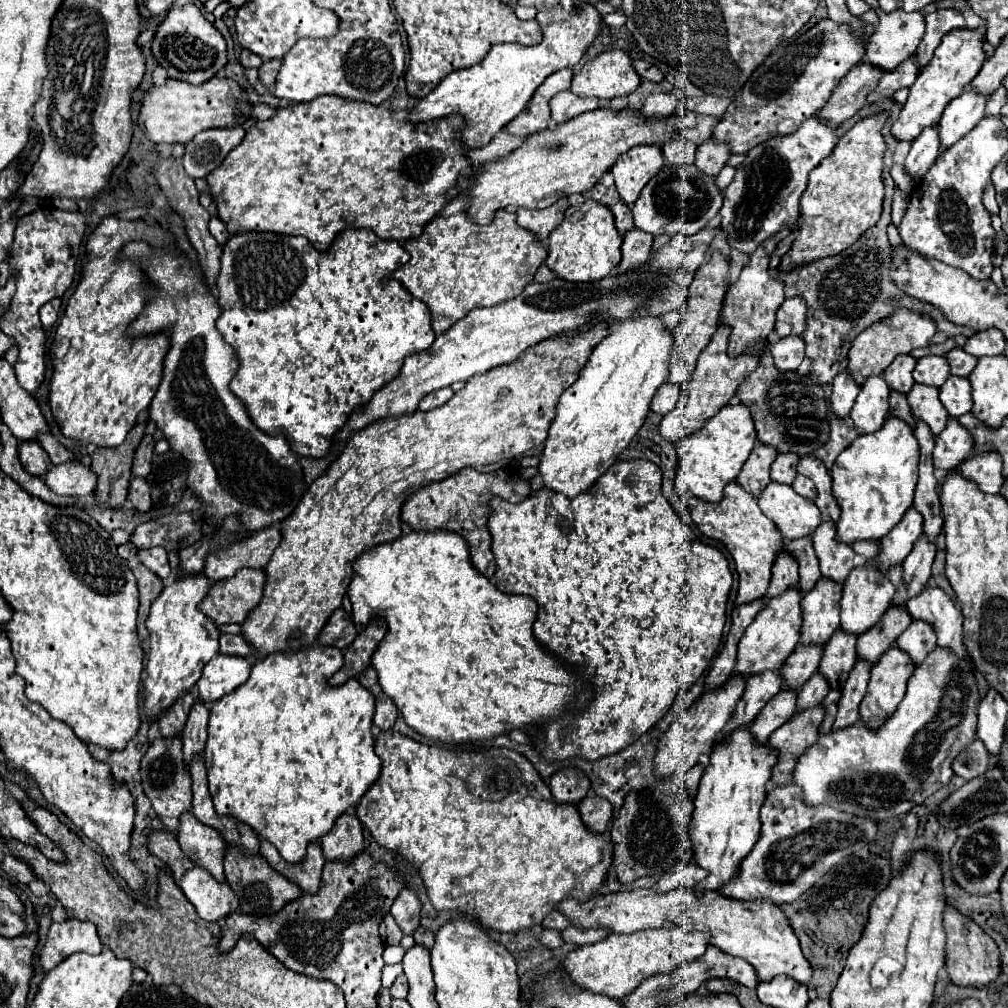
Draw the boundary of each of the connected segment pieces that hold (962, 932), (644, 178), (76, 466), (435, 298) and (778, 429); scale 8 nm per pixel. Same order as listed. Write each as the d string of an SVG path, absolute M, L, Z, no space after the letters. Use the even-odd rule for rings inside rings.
M947 905L945 909L945 931L947 931L947 973L959 987L983 987L995 983L1001 975L1001 953L997 943L973 921L965 919L959 911Z
M639 145L623 153L613 165L613 177L623 203L633 205L647 181L663 167L661 145Z
M77 461L51 467L43 479L51 491L65 497L93 495L97 487L97 475Z
M499 209L489 225L475 223L465 211L455 213L451 217L435 217L431 219L423 233L417 239L409 239L405 243L405 249L409 251L411 259L403 267L399 267L393 277L401 281L407 291L411 291L413 297L427 303L433 315L433 331L435 335L445 333L455 325L459 319L463 319L471 309L477 307L491 307L499 305L503 301L509 301L517 297L531 281L537 271L537 267L545 261L547 251L543 247L543 241L539 237L523 227L517 225L517 215L509 213L505 209Z
M763 361L755 373L751 373L737 389L737 397L751 409L757 439L773 445L779 453L793 451L797 455L809 455L817 451L829 439L827 399L825 387L813 383L811 377L795 371L781 371L771 361Z

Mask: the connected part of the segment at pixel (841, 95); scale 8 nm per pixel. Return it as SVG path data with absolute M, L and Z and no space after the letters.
M861 63L855 69L843 77L843 83L835 89L831 101L819 111L821 117L827 117L827 121L835 121L835 125L841 125L849 117L853 117L859 109L867 107L869 93L875 91L877 83L885 75L885 69L875 67L871 63Z

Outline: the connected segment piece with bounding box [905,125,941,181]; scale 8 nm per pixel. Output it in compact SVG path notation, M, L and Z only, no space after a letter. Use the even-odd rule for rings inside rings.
M931 125L929 129L923 129L923 133L911 143L911 151L905 159L905 167L911 173L913 179L921 179L927 169L935 163L939 153L939 127Z

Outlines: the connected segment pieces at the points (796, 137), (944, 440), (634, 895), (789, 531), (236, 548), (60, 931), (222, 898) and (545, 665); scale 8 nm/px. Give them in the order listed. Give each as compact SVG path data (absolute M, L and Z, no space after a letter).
M813 115L803 121L795 133L773 137L751 149L747 159L737 167L735 179L725 189L721 229L727 235L729 247L743 253L753 253L761 241L777 233L783 225L791 225L795 229L799 199L807 189L809 173L833 153L837 139L837 129L831 129L825 119Z
M949 417L947 427L935 439L937 441L935 449L933 449L935 467L949 471L949 469L955 469L963 459L967 459L975 445L975 441L971 437L973 435L969 433L969 429L965 429L959 423L959 419Z
M633 889L611 895L597 895L587 903L577 903L575 899L563 901L559 909L571 925L577 927L607 927L613 933L631 933L641 929L661 929L665 921L673 921L689 931L703 931L711 935L711 945L721 951L743 957L749 961L759 981L771 981L773 977L785 973L795 981L807 985L813 971L809 961L803 957L799 941L789 927L785 913L773 901L737 901L727 899L715 891L705 891L705 895L695 895L693 889L675 889L669 893L651 889Z
M771 481L759 495L759 507L787 541L811 535L821 523L819 507L785 483Z
M271 525L271 529L261 529L253 533L249 539L243 539L227 549L221 549L207 557L203 573L211 581L221 581L233 577L243 567L263 569L275 549L281 543L279 525Z
M67 919L63 923L53 923L47 935L47 943L41 951L41 963L45 971L51 971L61 961L73 953L91 953L97 955L103 949L103 943L97 935L97 927L89 921Z
M193 867L185 873L181 879L181 891L205 921L223 921L229 913L239 909L239 899L231 885L227 881L219 883L203 867Z
M413 531L405 537L399 537L391 543L383 543L379 547L367 549L359 561L355 561L355 577L351 581L349 587L349 599L353 603L353 621L355 623L367 623L369 619L383 615L389 623L389 631L385 635L385 639L379 643L377 651L373 653L373 667L379 671L379 685L383 687L383 691L395 701L397 709L401 711L405 723L415 729L417 733L441 741L445 745L463 745L463 743L475 743L475 741L489 741L501 735L511 733L513 729L523 729L527 725L535 725L535 723L551 723L559 717L563 717L563 713L577 713L579 709L585 711L587 705L591 703L591 697L595 697L593 685L587 683L585 675L581 673L581 669L571 667L569 663L563 663L563 659L559 659L557 655L553 655L547 647L543 647L535 633L533 633L533 625L537 617L538 605L533 597L529 595L507 595L501 593L487 577L483 577L477 569L473 569L471 561L469 561L469 549L467 543L451 531Z

